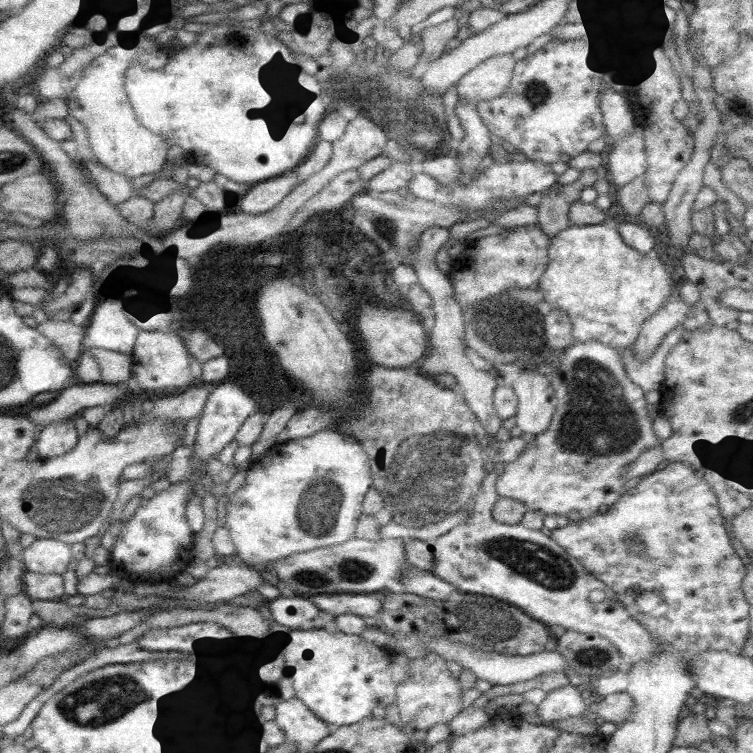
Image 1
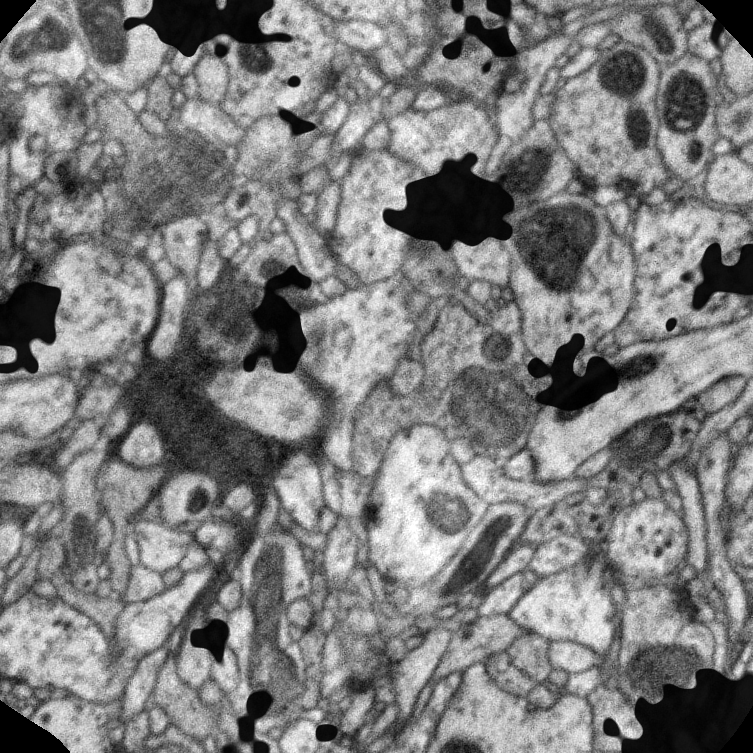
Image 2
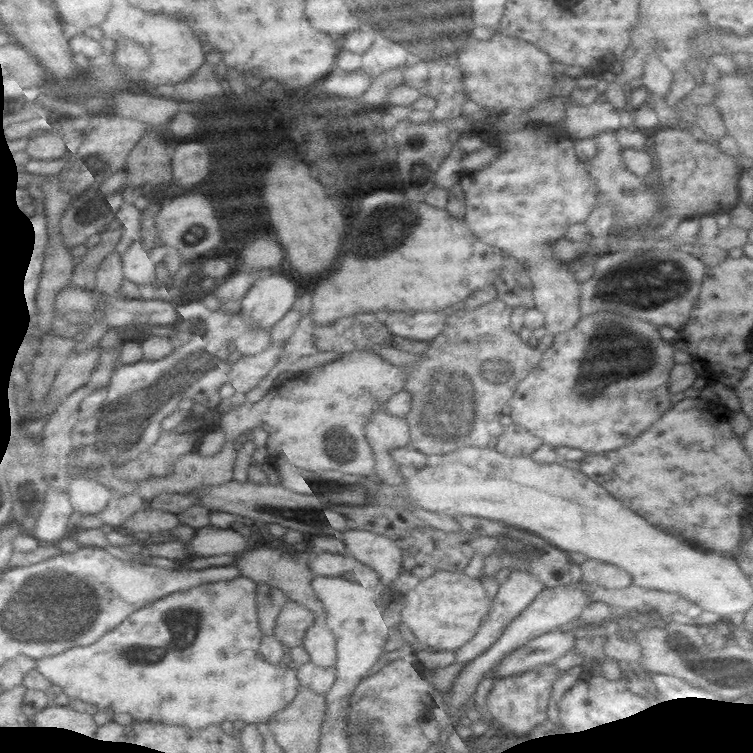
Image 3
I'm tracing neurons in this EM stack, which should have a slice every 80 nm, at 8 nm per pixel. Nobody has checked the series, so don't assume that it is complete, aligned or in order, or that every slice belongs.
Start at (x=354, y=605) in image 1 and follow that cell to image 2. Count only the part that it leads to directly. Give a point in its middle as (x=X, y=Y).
(x=515, y=562)

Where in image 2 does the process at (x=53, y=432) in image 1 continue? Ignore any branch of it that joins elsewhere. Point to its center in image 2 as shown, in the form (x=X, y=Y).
(x=224, y=673)

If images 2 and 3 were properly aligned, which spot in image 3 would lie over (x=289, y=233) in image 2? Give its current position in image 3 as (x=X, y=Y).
(x=453, y=138)

